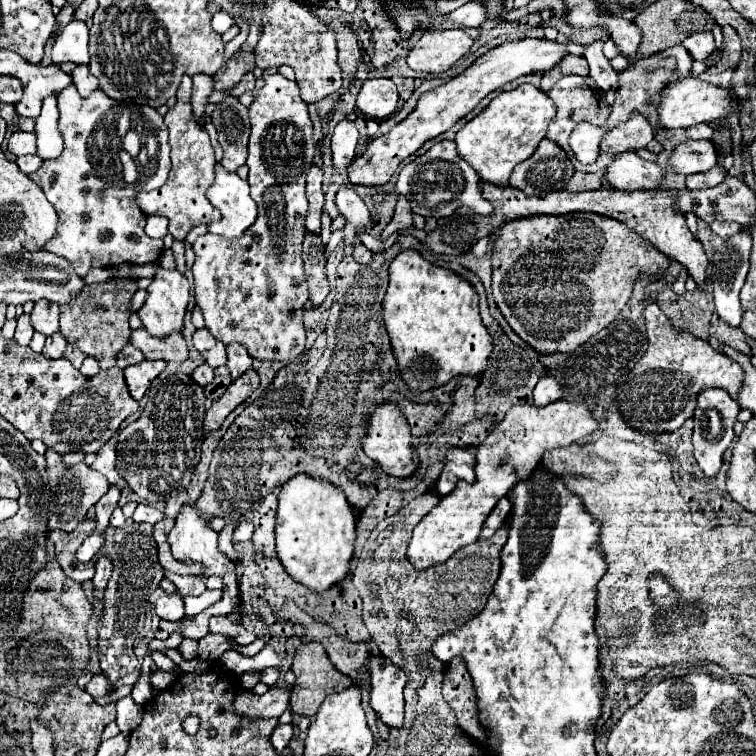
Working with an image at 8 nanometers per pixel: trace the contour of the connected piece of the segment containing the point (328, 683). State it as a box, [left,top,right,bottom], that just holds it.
[290,642,354,718]

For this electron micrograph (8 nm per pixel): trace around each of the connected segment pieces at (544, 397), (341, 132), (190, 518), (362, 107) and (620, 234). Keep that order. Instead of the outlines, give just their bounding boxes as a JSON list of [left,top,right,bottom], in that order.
[[534,376,562,406],[332,118,358,170],[168,504,240,606],[356,78,398,120],[492,212,670,354]]

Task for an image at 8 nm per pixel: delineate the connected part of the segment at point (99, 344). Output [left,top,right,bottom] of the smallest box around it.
[60,278,138,368]

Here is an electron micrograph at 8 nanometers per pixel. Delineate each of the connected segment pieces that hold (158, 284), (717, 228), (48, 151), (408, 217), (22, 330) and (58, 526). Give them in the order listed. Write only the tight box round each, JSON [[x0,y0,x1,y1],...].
[[136,268,190,336],[710,222,742,240],[34,96,62,158],[380,196,412,240],[14,314,34,346],[46,450,110,532]]

